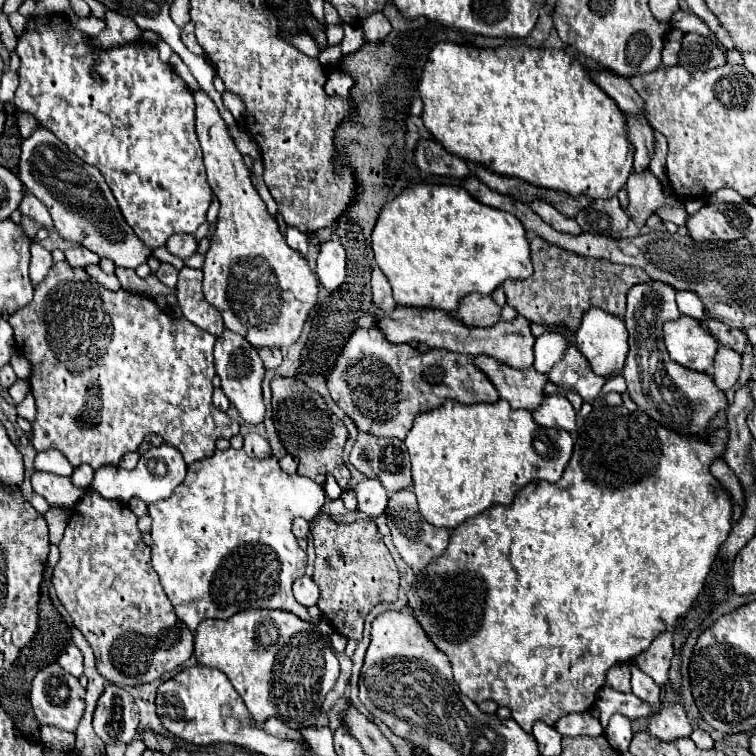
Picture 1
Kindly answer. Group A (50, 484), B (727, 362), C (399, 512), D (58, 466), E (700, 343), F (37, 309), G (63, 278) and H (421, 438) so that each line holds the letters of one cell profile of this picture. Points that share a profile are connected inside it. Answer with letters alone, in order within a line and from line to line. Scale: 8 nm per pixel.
A
B
C
D
E
F G
H

